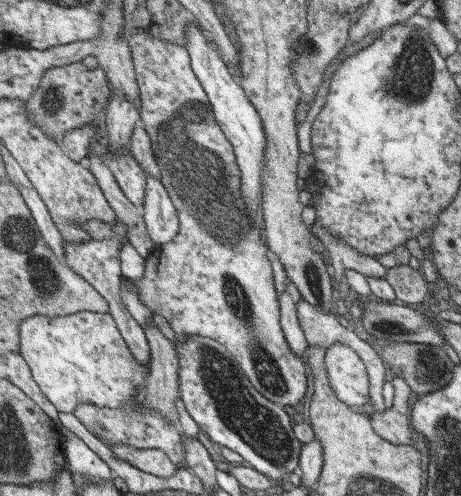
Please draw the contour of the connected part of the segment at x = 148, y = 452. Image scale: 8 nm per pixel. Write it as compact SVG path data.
M111 444L107 447L113 454L143 472L165 478L174 473L177 467L161 449L133 448L124 444Z

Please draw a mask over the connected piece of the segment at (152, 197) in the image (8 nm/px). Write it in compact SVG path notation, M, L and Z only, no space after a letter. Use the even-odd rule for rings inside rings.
M145 172L145 194L141 216L150 239L159 244L169 242L179 230L175 208L161 183Z

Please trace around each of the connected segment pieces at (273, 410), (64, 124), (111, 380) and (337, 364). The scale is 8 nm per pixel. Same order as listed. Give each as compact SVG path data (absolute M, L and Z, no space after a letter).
M187 335L180 341L174 340L173 344L176 356L179 358L181 404L200 431L205 432L211 442L237 452L239 456L242 456L246 466L264 474L268 479L283 479L283 474L291 472L297 466L297 456L300 456L299 448L302 447L302 442L295 438L292 431L292 418L283 411L282 406L261 396L261 393L253 388L240 364L215 340L204 336Z
M79 61L46 69L38 88L24 104L29 118L33 118L32 122L43 130L47 137L58 143L66 132L91 122L91 118L101 112L107 96L107 80L101 67L89 69Z
M75 312L49 318L28 316L21 323L18 354L28 363L41 392L61 412L72 413L78 404L120 408L130 404L134 388L143 390L149 368L129 354L129 348L109 313Z
M337 341L325 351L326 375L334 395L352 408L368 406L368 374L359 356Z

